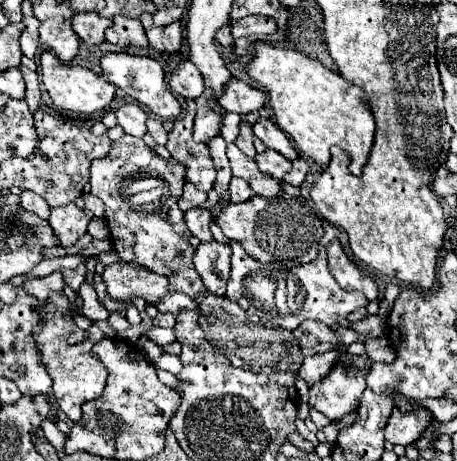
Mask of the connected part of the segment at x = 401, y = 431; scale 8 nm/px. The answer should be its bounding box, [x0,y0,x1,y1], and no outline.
[385,409,425,445]

